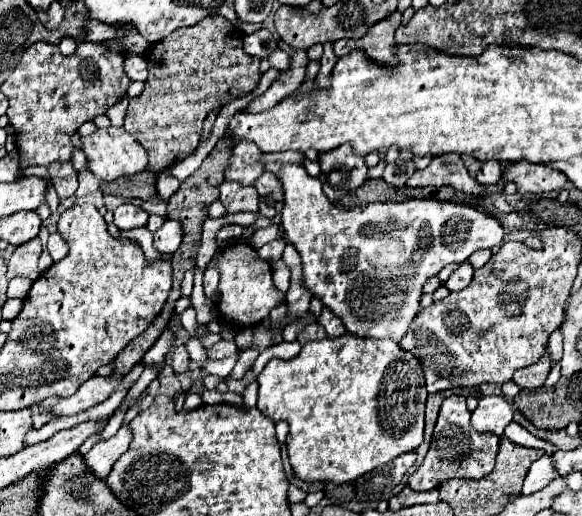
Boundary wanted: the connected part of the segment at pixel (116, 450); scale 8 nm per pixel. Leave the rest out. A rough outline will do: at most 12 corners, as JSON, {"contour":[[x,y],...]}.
{"contour":[[123,424],[109,440],[99,440],[87,454],[87,466],[105,478],[131,442]]}

